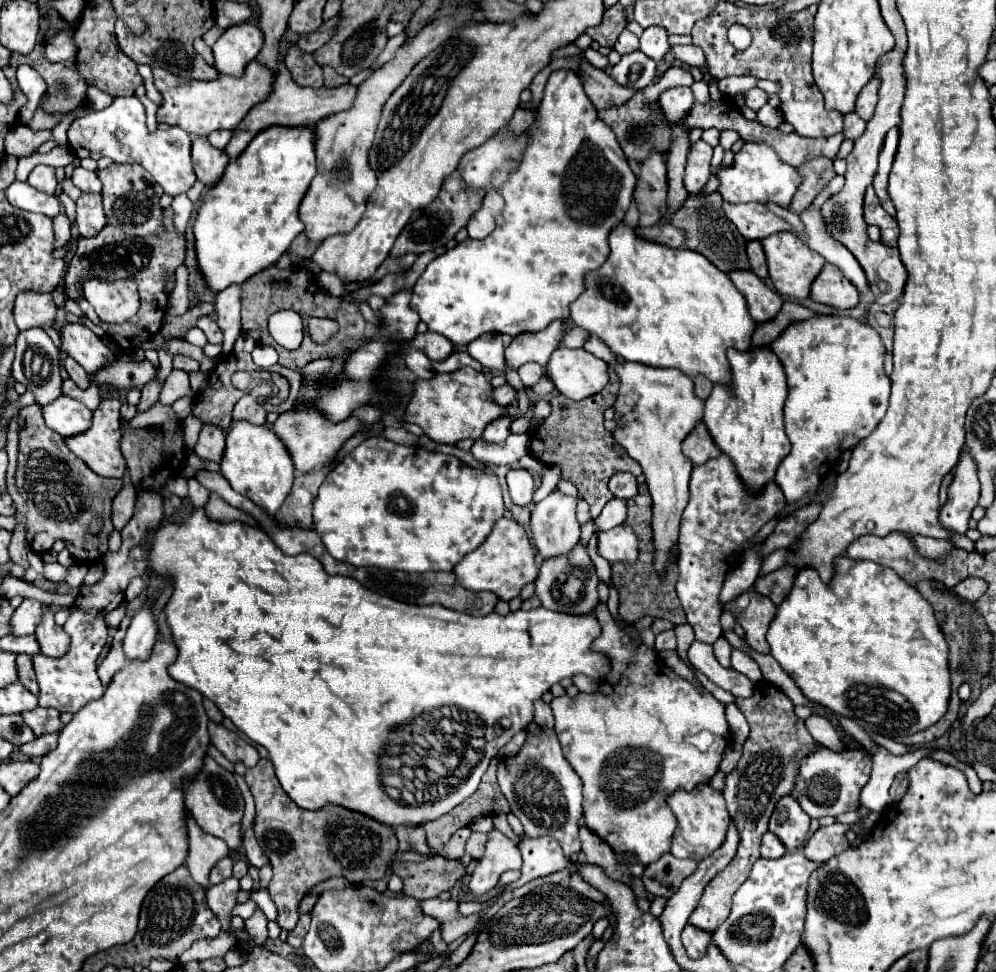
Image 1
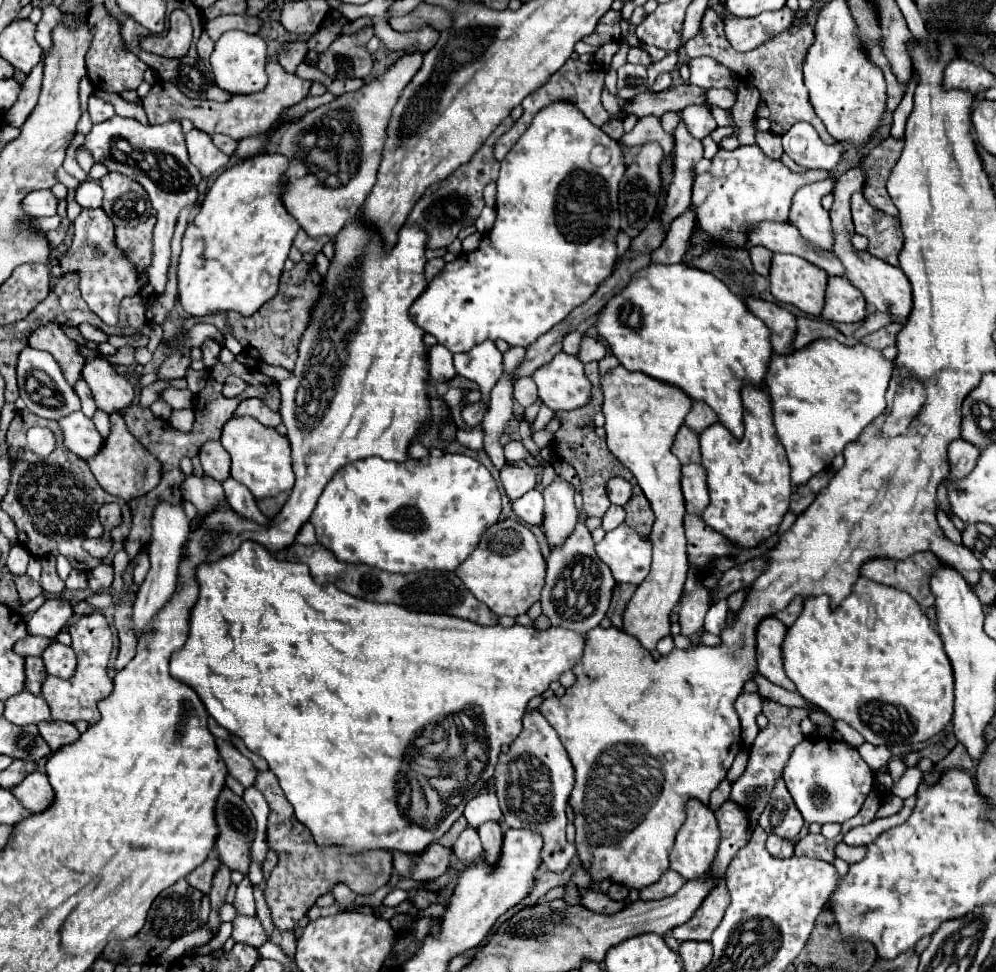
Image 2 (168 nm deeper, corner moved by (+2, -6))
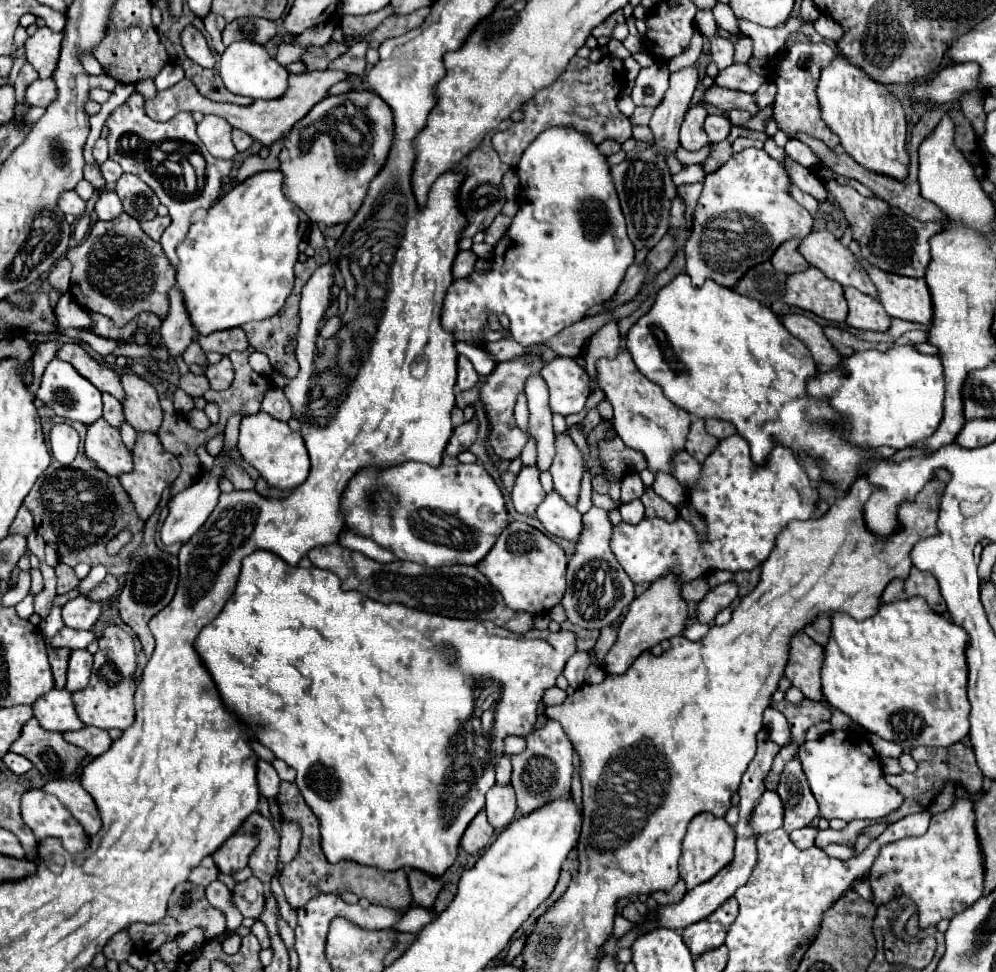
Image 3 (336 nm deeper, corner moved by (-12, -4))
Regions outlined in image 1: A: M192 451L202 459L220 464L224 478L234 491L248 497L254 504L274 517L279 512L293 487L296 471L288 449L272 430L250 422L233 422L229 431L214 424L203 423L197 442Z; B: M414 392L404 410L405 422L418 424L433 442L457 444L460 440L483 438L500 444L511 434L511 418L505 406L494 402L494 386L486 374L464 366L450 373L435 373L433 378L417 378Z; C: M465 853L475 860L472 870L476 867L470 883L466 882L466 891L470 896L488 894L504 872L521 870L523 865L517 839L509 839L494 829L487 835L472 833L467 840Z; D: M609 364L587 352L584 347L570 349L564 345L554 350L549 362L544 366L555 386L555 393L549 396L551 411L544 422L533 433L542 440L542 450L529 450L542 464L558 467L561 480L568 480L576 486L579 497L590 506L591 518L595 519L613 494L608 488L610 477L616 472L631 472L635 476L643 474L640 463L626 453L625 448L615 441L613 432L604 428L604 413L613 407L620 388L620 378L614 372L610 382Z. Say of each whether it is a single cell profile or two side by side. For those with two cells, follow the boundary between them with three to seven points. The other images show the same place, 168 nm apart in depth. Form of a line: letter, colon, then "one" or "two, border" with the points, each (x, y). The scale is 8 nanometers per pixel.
A: two, border (227, 431), (223, 453), (219, 462)
B: two, border (508, 417), (500, 417), (494, 420), (481, 433), (482, 436)
C: two, border (487, 834), (484, 852), (475, 862)
D: two, border (610, 382), (599, 392), (578, 400), (569, 399), (560, 392), (556, 392)

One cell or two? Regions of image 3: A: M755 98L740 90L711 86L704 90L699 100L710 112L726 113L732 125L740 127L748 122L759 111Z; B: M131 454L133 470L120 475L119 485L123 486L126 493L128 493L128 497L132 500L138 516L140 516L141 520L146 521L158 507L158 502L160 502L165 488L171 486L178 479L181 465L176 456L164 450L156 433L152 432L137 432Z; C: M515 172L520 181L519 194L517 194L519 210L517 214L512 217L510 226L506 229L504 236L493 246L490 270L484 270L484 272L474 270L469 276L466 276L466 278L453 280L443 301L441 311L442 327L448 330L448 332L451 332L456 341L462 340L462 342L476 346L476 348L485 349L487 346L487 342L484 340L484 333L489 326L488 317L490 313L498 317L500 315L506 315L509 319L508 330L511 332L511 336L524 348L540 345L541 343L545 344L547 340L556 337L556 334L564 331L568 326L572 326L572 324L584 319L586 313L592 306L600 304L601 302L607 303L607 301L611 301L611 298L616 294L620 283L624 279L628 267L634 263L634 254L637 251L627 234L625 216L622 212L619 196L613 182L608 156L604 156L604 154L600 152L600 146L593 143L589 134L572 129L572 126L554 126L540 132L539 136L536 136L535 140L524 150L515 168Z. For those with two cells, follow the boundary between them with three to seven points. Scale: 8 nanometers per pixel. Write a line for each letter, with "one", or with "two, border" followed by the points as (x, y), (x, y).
A: two, border (726, 113), (733, 108), (741, 108), (753, 114)
B: one
C: one

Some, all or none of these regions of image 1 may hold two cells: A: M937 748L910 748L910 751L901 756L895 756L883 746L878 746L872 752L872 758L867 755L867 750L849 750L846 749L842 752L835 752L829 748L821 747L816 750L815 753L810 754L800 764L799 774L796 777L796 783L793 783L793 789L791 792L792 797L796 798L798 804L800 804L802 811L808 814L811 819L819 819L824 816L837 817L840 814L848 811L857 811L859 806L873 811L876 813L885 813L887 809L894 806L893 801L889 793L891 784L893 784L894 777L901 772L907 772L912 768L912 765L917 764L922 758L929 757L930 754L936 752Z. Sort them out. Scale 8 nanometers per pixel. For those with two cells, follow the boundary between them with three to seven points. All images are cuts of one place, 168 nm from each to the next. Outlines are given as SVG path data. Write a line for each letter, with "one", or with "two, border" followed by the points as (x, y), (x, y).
A: two, border (872, 758), (870, 760), (872, 763), (869, 777), (859, 794), (858, 799), (861, 804)

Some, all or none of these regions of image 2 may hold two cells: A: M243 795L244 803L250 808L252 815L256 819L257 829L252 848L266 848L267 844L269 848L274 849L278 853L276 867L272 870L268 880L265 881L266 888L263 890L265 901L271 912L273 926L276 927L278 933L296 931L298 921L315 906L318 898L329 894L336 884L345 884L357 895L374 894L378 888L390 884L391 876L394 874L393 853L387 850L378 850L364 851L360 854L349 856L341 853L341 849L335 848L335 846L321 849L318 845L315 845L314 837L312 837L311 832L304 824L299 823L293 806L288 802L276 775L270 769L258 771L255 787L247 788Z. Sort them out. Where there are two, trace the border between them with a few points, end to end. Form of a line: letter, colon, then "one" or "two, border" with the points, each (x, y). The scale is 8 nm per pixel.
A: two, border (255, 786), (268, 805), (265, 832), (265, 841), (267, 843)

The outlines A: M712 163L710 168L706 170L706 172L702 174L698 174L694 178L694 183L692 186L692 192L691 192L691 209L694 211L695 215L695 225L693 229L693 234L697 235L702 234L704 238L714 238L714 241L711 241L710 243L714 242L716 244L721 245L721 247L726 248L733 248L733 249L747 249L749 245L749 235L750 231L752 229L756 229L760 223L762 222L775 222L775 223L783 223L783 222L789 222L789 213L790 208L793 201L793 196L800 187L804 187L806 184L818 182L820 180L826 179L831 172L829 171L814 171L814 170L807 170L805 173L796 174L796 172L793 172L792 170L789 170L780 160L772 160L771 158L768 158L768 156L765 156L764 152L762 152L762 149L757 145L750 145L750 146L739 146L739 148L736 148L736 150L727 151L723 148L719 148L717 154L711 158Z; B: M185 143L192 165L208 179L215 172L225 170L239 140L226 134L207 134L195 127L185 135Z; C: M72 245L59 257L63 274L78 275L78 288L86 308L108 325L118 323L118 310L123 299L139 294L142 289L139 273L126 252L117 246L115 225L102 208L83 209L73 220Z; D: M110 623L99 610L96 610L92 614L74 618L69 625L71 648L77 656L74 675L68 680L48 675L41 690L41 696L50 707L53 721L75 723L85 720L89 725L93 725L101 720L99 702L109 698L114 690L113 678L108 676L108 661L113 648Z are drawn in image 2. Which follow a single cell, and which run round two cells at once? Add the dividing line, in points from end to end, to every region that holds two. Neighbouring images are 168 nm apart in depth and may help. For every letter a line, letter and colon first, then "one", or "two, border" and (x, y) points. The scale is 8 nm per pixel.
A: one
B: two, border (211, 135), (213, 143), (229, 157)
C: one
D: one

